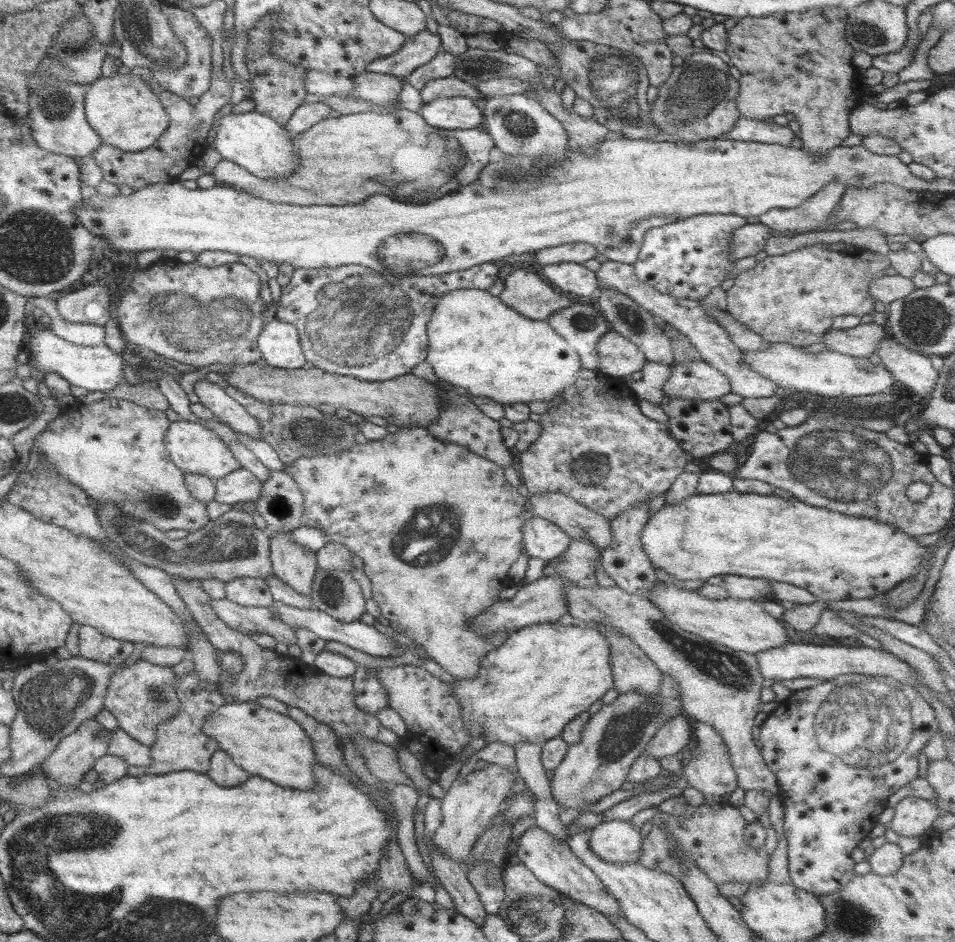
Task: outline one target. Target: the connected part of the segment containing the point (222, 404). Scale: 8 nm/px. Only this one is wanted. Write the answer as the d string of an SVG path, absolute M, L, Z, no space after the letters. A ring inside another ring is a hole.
M205 377L199 379L194 385L193 399L206 405L214 415L219 416L234 432L250 435L261 439L261 424L248 411L235 401L220 385L209 382Z

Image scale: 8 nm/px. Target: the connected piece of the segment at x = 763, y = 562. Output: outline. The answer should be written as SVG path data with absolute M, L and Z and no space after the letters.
M731 491L718 494L694 494L680 501L680 503L664 504L662 508L652 517L648 518L648 523L644 525L640 535L640 544L643 546L647 557L653 562L657 569L662 569L678 578L678 580L703 580L721 574L733 574L750 578L771 579L772 581L785 582L794 586L808 590L818 600L824 602L866 599L875 600L876 595L882 595L888 590L892 590L897 583L904 582L907 578L912 578L919 572L928 572L932 567L932 560L923 561L923 556L927 554L927 547L920 546L914 538L908 538L908 534L902 534L902 530L894 526L886 526L882 522L874 522L868 517L851 517L847 514L834 512L822 508L808 506L797 499L784 500L775 495L760 495L756 493L740 493Z

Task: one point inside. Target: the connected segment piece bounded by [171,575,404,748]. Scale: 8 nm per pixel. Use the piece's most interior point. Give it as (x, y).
(266, 672)

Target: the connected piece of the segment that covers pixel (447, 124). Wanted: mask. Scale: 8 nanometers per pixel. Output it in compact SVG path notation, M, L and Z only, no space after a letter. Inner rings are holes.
M464 96L435 98L424 103L418 113L425 124L438 129L474 129L484 123L483 112Z

